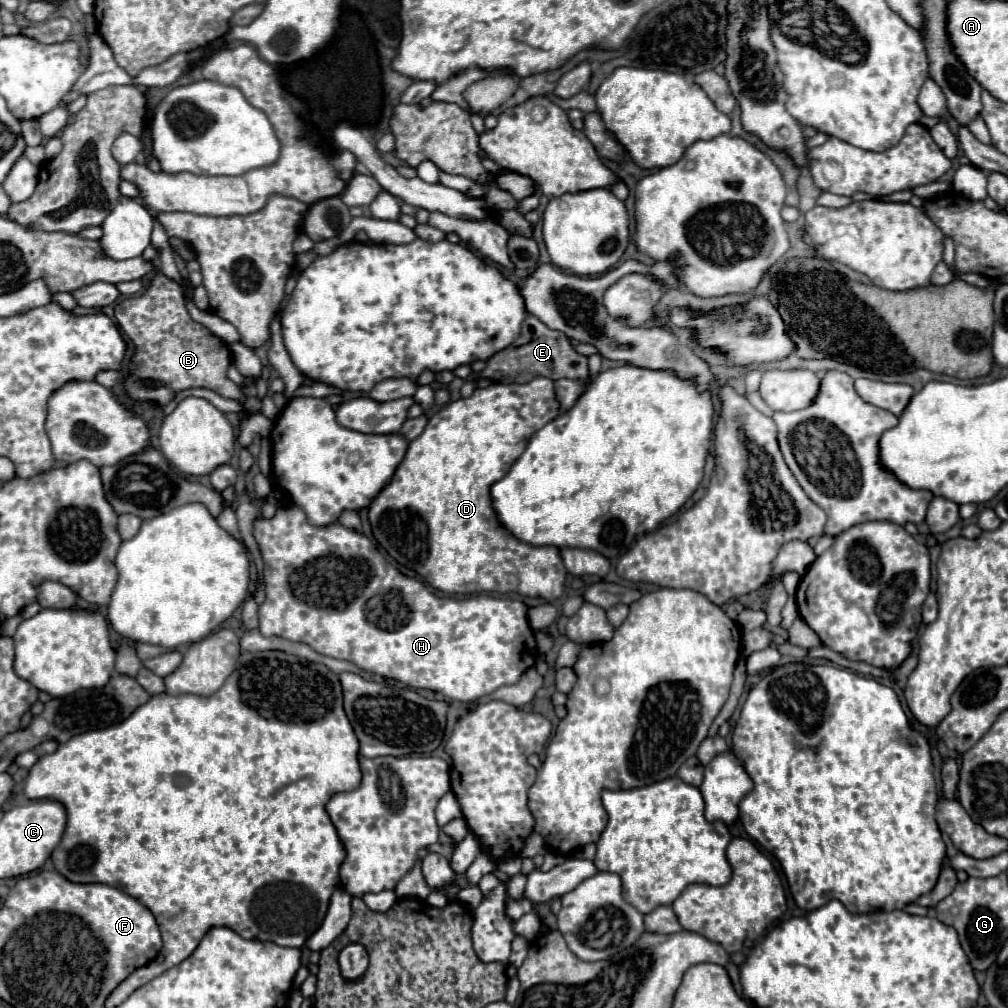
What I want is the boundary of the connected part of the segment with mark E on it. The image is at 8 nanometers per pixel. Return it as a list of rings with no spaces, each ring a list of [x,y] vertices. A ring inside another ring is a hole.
[[[525,320],[521,336],[513,342],[513,346],[491,356],[491,360],[487,360],[487,368],[479,376],[491,378],[493,382],[503,382],[503,384],[511,384],[511,382],[523,384],[535,376],[547,376],[551,380],[589,378],[589,372],[587,372],[587,358],[579,356],[573,350],[569,338],[563,332],[549,330],[541,320],[535,320],[535,322]]]

